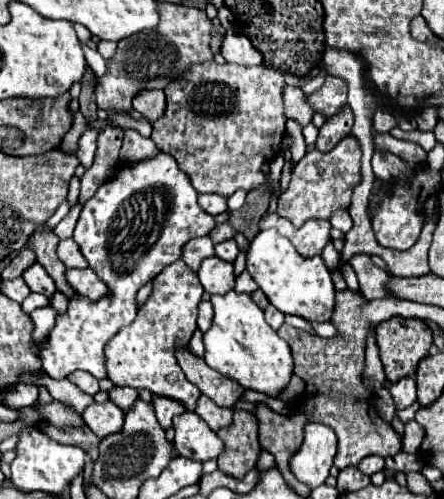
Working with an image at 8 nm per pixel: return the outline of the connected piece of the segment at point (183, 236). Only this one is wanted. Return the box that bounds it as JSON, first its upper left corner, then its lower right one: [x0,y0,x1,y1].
[40,152,216,380]

